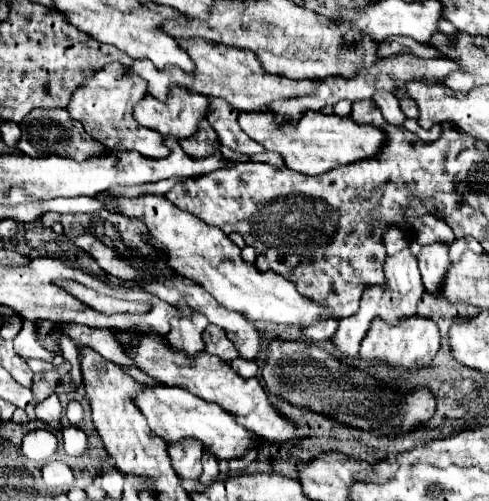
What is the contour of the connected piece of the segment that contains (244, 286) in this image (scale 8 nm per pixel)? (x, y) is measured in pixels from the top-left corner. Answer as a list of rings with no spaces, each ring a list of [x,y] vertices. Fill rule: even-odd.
[[[141,196],[135,200],[119,198],[105,202],[111,204],[109,210],[113,212],[145,220],[153,246],[159,252],[167,254],[169,266],[177,274],[201,284],[213,296],[213,300],[227,310],[241,312],[251,322],[293,324],[301,328],[323,322],[323,306],[319,302],[313,302],[313,298],[299,294],[293,282],[289,282],[285,276],[273,270],[259,272],[253,264],[241,258],[241,250],[221,230],[207,226],[189,212],[179,210],[165,196]],[[115,202],[119,202],[119,206],[115,206]]]

